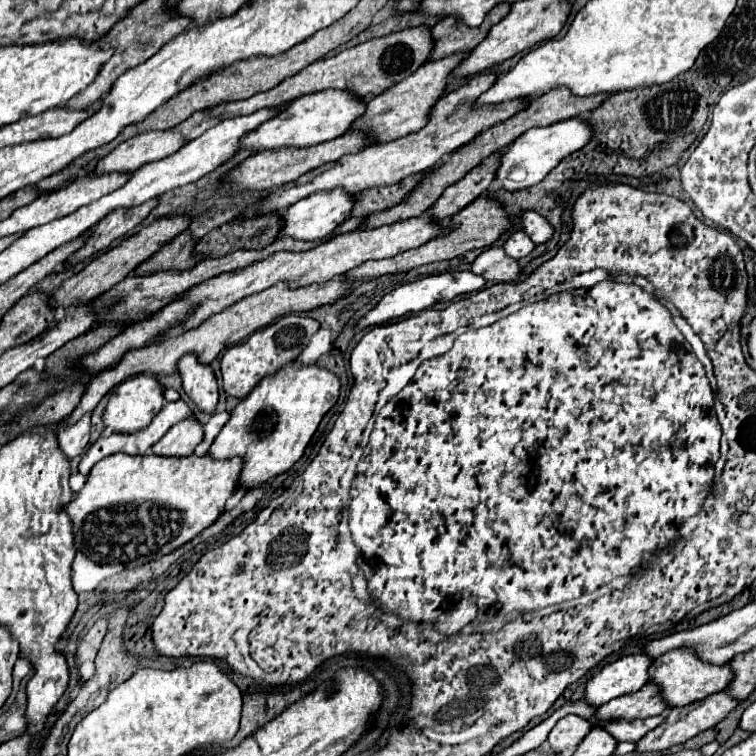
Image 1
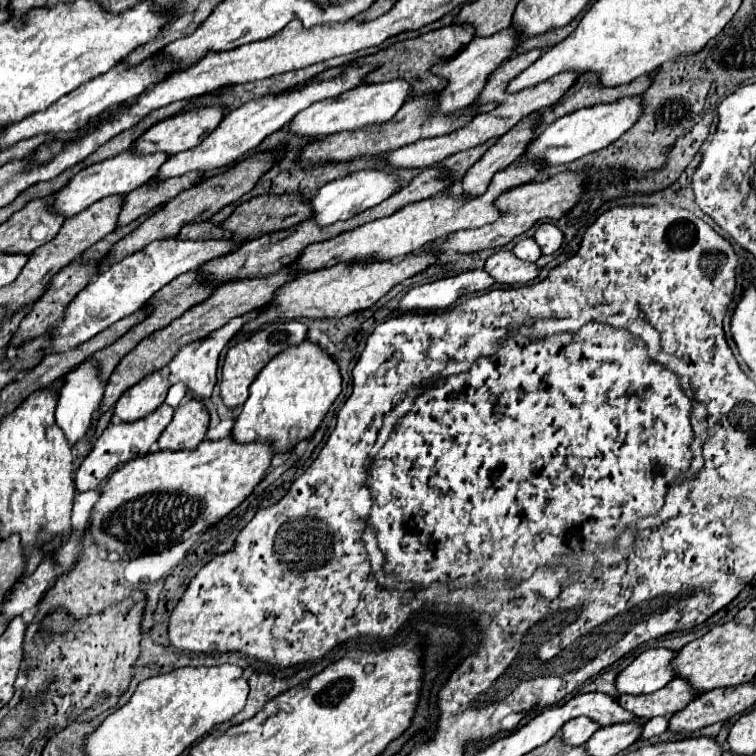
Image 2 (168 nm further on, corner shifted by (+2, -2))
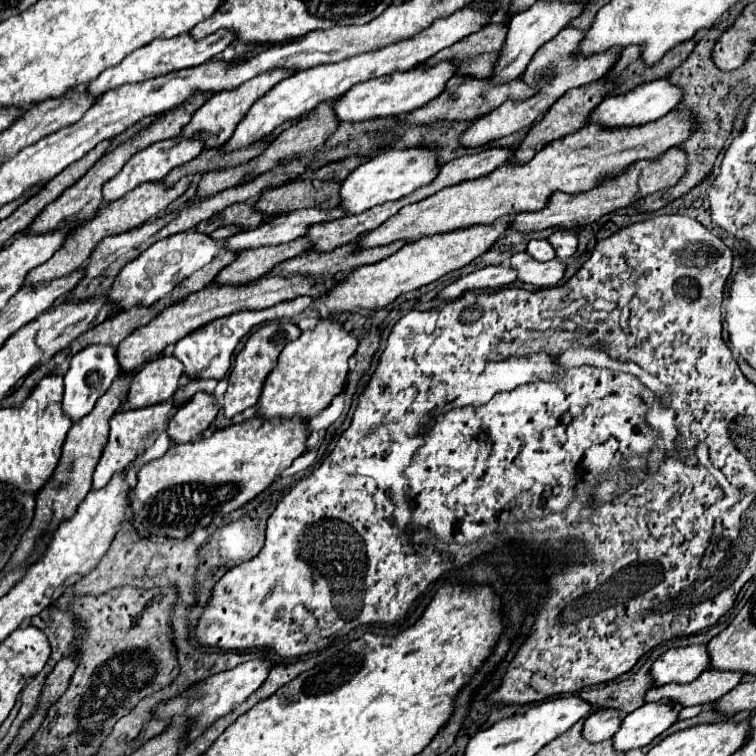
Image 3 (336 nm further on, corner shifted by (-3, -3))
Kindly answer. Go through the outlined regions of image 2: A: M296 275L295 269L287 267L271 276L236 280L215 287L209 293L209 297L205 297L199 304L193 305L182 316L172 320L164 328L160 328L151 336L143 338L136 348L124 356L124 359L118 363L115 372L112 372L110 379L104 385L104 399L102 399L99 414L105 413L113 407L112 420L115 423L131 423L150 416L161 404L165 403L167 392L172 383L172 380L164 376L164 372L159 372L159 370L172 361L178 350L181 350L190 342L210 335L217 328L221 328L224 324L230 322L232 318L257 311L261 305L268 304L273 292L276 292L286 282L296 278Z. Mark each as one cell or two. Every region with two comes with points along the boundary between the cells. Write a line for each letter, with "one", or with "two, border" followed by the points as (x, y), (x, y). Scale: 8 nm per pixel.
A: two, border (158, 371), (152, 371), (144, 375), (113, 406)

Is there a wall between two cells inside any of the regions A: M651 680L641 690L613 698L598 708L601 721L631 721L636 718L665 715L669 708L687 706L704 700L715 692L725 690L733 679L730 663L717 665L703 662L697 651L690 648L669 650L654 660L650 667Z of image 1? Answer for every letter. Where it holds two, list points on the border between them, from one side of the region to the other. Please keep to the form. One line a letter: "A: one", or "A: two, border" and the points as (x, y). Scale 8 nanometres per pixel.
A: two, border (649, 683), (654, 683), (658, 686), (662, 699), (669, 707)

